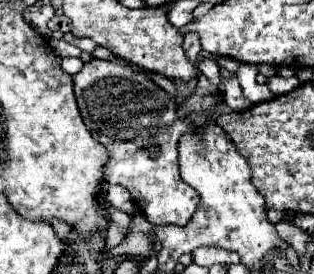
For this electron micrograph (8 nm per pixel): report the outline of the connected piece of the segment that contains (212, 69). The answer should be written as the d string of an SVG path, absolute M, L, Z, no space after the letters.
M205 58L201 62L197 62L197 68L201 70L201 74L205 74L209 78L211 84L221 84L221 74L219 74L219 66L213 58Z

